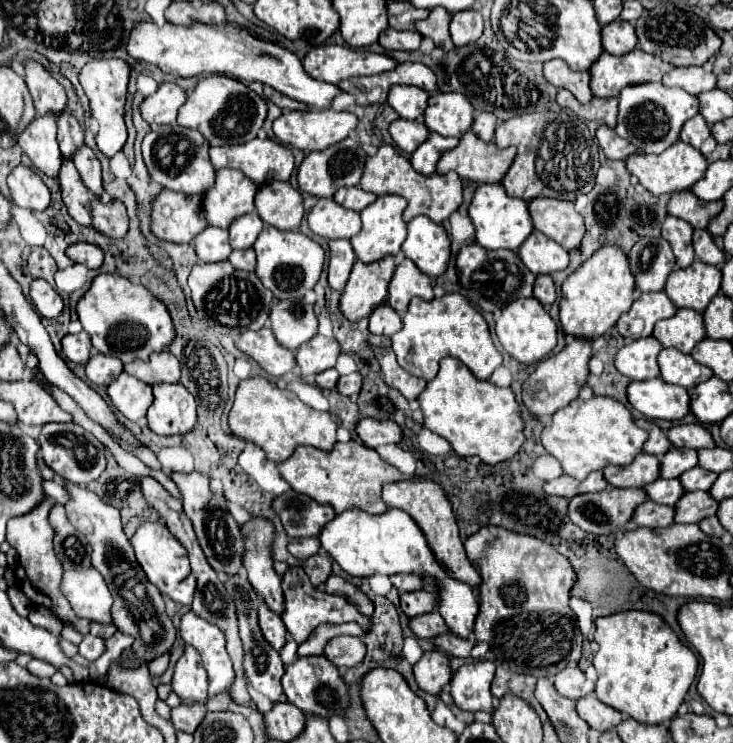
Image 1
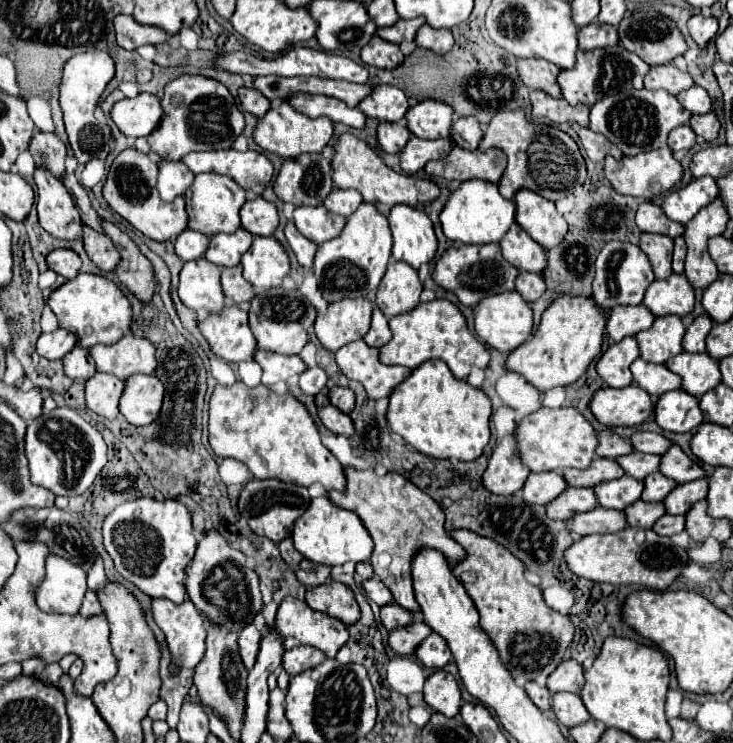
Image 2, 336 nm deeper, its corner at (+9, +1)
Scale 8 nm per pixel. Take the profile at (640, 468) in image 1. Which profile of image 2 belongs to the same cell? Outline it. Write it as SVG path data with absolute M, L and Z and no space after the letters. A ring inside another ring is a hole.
M595 457L589 469L563 469L561 471L569 487L595 487L609 479L619 479L625 475L621 471L621 465L617 465L615 459Z

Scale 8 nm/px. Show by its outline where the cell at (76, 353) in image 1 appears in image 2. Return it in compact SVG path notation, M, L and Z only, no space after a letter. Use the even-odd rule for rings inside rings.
M57 329L53 333L43 333L37 341L37 351L45 359L63 359L75 347L73 333Z

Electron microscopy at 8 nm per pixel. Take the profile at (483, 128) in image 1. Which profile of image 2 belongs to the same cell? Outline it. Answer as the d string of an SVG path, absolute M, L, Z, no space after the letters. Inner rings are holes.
M459 117L453 123L451 139L455 145L463 149L475 151L479 147L479 141L483 139L483 131L479 127L479 121L475 117Z

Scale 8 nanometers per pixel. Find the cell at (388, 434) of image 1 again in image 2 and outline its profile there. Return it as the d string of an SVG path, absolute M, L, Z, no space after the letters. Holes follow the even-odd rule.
M319 393L319 395L315 397L315 401L317 401L319 419L323 421L323 425L325 425L329 431L333 431L333 433L337 433L337 435L345 435L345 437L351 437L351 435L355 433L355 425L353 425L353 421L351 421L351 417L349 417L347 413L339 411L337 407L333 407L333 405L329 403L327 395Z

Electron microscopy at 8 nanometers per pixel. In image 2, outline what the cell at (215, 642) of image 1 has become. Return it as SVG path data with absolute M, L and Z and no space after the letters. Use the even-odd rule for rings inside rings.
M153 599L153 619L159 625L159 629L167 637L167 645L171 651L171 659L181 669L195 669L197 663L205 655L205 617L195 609L191 601L185 601L181 605L173 605L169 599Z

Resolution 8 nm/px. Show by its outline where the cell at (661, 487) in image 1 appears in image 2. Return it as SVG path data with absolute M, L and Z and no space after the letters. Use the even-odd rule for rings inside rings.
M623 475L621 479L605 481L595 487L599 505L607 509L625 509L631 503L639 501L641 493L643 493L643 481L637 481L629 475Z

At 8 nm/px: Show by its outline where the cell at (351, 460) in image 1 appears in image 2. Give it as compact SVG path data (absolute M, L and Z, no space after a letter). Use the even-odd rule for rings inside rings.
M343 467L343 473L347 477L347 487L345 491L329 491L329 501L333 501L333 505L337 507L351 509L359 515L375 543L375 551L371 555L375 575L391 589L395 603L417 613L419 605L413 595L409 567L413 555L421 547L435 547L447 557L447 561L453 567L461 557L465 557L465 551L461 549L461 545L457 545L457 541L451 539L451 535L447 535L443 527L445 515L439 509L439 505L401 473L377 475L373 469L353 467Z

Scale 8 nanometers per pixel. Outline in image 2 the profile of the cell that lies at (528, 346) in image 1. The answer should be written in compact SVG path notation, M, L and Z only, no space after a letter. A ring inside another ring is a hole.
M499 293L493 297L485 297L481 305L475 309L475 333L497 351L513 351L527 341L533 329L533 311L519 293Z

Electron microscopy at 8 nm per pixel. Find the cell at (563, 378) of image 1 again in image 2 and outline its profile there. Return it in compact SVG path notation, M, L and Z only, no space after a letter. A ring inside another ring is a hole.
M511 431L495 445L489 465L483 473L483 485L491 493L509 495L523 487L529 473L531 471L525 467L525 463L517 453L515 431Z

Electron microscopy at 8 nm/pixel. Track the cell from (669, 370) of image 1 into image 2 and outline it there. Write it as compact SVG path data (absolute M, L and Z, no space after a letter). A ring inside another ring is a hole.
M635 359L631 365L631 373L633 381L655 399L667 391L681 387L681 377L677 377L661 363L647 363L643 359Z

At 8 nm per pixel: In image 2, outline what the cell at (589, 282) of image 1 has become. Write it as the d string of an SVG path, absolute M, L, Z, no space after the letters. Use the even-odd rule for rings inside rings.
M561 295L549 305L549 309L543 311L537 333L509 355L507 369L523 375L539 391L569 385L577 381L585 373L589 363L601 353L605 325L607 311L601 309L593 297Z

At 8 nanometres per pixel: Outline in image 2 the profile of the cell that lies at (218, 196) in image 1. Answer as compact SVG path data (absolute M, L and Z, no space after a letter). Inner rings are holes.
M201 173L195 175L193 185L185 193L187 213L189 213L189 229L205 233L213 237L215 233L233 233L241 227L239 223L239 209L245 203L245 189L233 183L231 177L221 177L217 173Z

